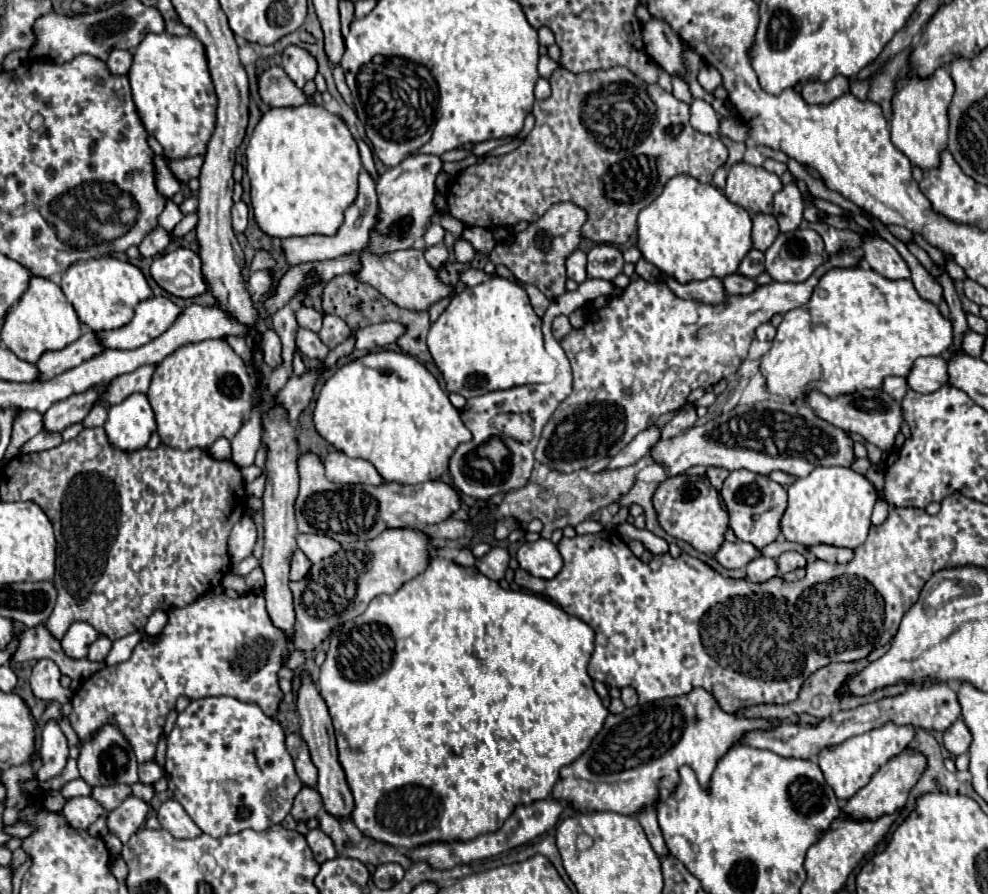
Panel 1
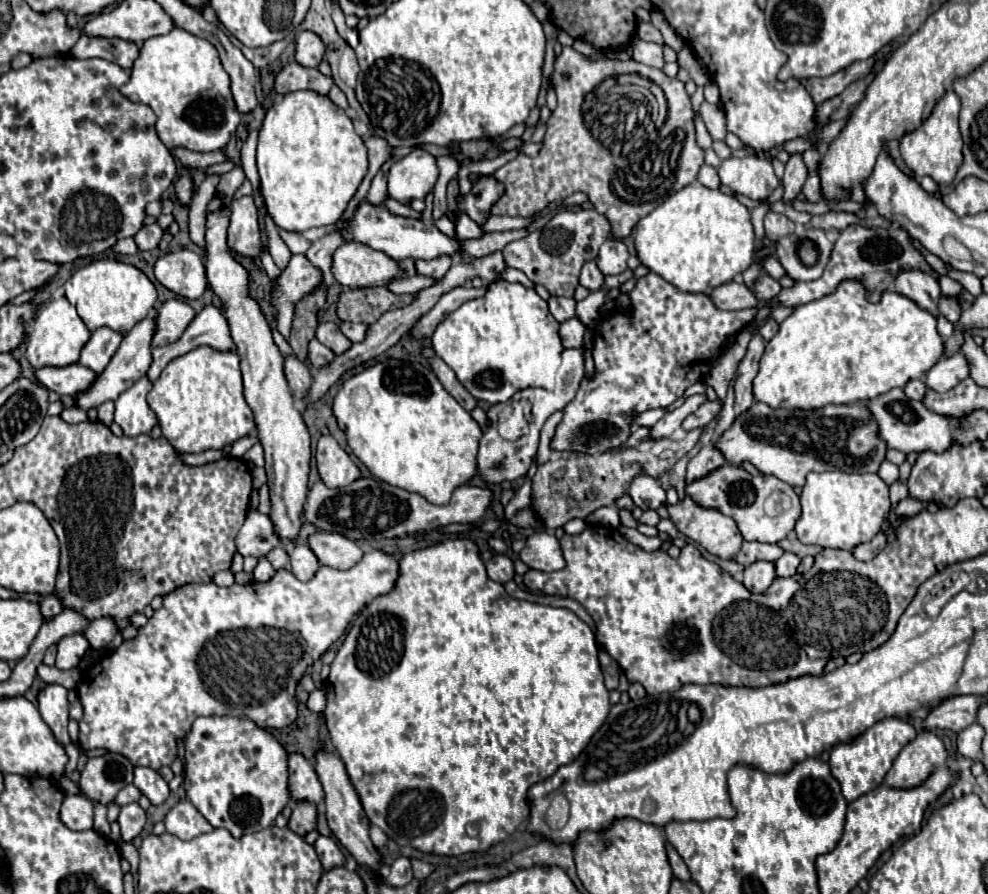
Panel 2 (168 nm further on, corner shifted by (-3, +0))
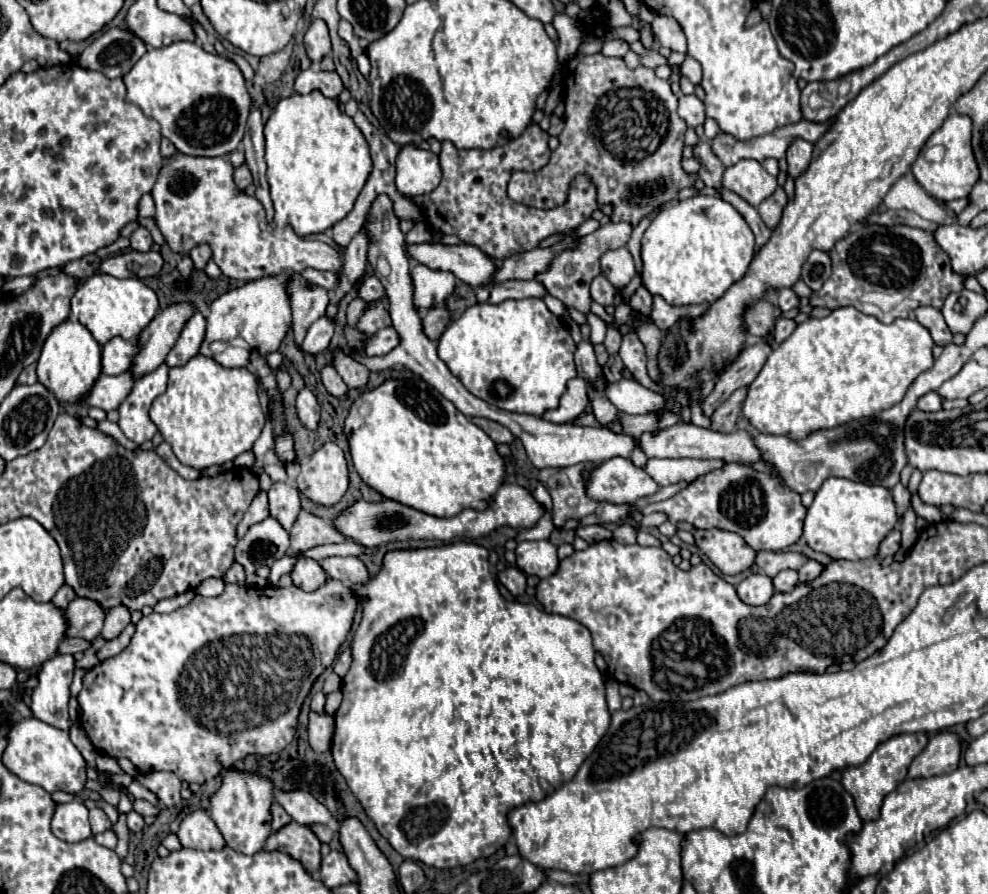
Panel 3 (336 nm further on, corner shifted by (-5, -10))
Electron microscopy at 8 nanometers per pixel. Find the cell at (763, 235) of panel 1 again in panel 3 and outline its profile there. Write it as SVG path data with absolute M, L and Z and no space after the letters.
M777 188L767 200L763 200L757 208L759 216L763 218L763 222L773 230L777 228L777 224L781 222L781 216L783 216L783 208L787 204L787 196L783 192L783 188Z

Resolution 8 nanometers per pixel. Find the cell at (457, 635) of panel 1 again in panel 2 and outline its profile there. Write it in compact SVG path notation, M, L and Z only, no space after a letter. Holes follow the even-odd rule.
M449 538L445 542L407 552L399 560L399 576L389 594L377 596L353 620L337 658L331 664L331 674L325 684L327 708L325 720L331 744L345 764L351 784L355 786L363 810L371 824L379 826L389 838L407 838L413 848L425 854L459 856L465 852L485 852L489 846L511 836L529 816L527 790L539 780L549 778L559 766L575 760L589 744L609 714L609 692L603 684L603 674L597 660L597 644L591 628L567 608L551 608L527 600L511 598L505 588L493 582L479 556L479 548L469 538ZM467 826L477 826L477 836L467 834Z

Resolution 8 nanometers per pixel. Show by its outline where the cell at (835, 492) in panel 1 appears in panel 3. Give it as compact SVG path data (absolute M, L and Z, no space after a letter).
M827 478L815 492L813 504L807 508L803 538L815 552L831 558L863 560L877 556L879 542L897 524L897 510L891 492L883 486L869 486L845 478Z

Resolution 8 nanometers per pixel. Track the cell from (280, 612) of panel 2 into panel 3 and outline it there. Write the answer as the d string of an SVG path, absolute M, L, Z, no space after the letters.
M327 578L327 582L321 584L313 592L305 592L297 586L289 586L289 588L265 586L265 588L245 588L243 590L239 584L225 584L225 592L221 596L205 598L205 596L195 594L195 598L187 606L177 608L169 614L153 612L151 616L143 616L137 622L131 644L121 654L107 658L101 664L97 664L95 668L87 670L87 674L83 678L83 690L77 698L79 708L81 708L79 722L81 722L83 730L87 732L87 736L91 738L91 744L95 746L95 750L105 752L113 758L121 758L121 756L129 758L141 774L167 770L167 772L173 772L179 780L197 782L197 784L203 784L205 780L213 780L219 774L221 766L227 768L227 766L243 760L247 754L267 756L273 752L281 752L289 744L289 740L293 740L293 736L295 736L301 704L303 704L305 696L309 694L313 682L321 676L321 672L323 672L321 666L323 668L332 666L339 646L345 642L359 602L361 602L361 596L353 594L351 588L343 586L339 580L333 580L333 578Z

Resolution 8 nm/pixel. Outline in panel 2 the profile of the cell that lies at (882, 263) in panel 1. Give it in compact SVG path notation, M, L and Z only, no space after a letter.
M919 270L913 272L901 272L895 278L895 292L907 296L909 300L913 300L917 306L921 306L923 310L931 312L933 316L939 316L937 304L939 304L939 284L935 278L931 278L929 274L923 274Z

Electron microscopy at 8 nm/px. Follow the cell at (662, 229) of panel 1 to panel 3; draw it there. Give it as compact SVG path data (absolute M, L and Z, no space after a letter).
M699 194L689 200L663 208L651 220L651 226L645 230L641 240L641 258L643 258L643 272L641 272L643 286L651 294L659 294L667 304L673 306L703 304L703 302L711 304L747 274L749 264L755 258L755 236L745 218L729 202Z

